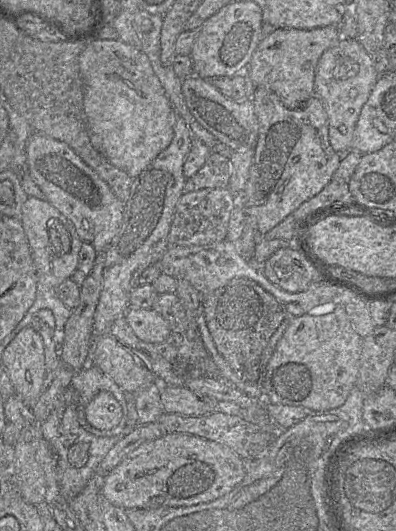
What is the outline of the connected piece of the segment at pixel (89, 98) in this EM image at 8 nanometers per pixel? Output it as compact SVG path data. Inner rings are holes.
M89 39L79 56L79 70L91 144L109 163L137 177L174 135L175 111L148 57L120 39Z

